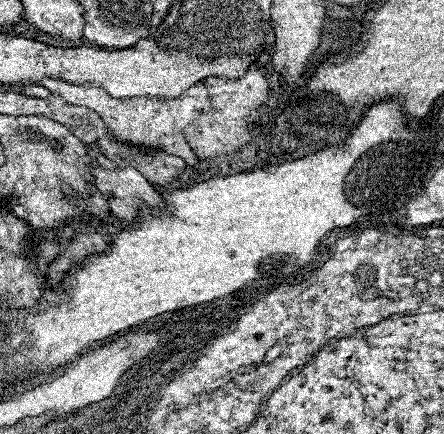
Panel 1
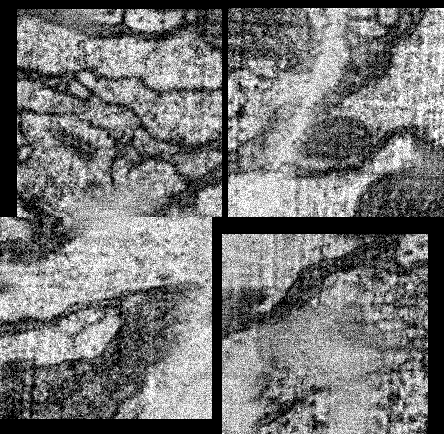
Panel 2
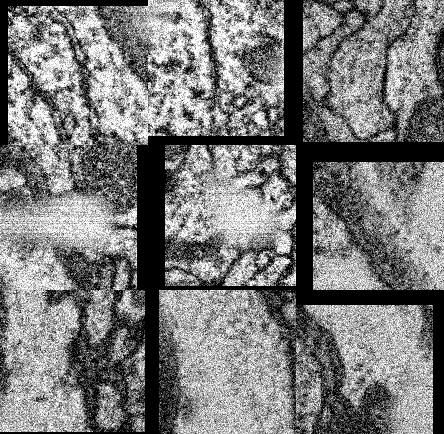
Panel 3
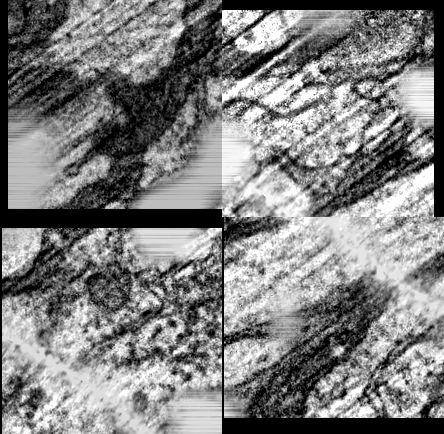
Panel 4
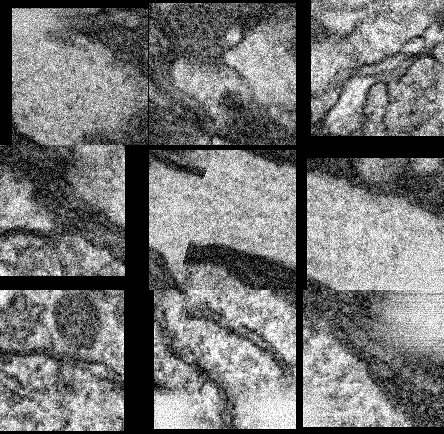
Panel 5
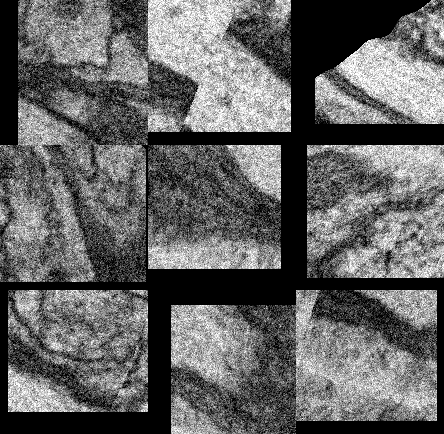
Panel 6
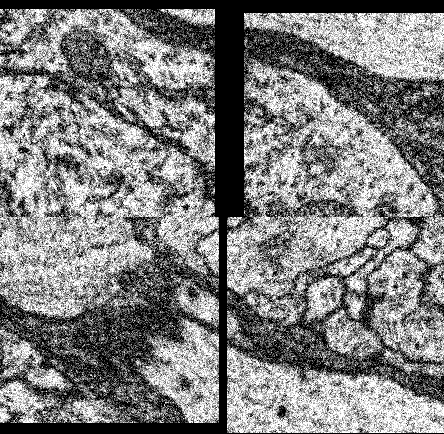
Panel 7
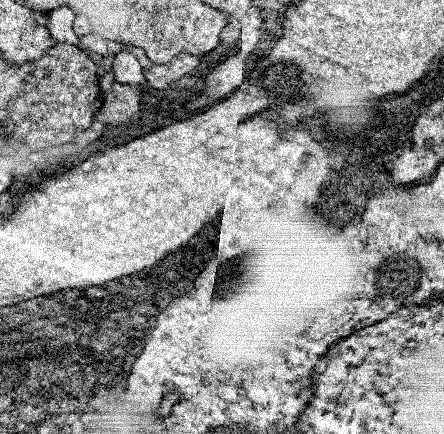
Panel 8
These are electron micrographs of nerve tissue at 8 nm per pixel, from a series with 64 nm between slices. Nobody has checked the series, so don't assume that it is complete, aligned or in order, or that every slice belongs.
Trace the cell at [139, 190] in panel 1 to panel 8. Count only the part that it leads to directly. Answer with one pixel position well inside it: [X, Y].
[127, 70]

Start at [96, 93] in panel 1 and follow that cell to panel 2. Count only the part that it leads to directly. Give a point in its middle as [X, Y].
[191, 119]

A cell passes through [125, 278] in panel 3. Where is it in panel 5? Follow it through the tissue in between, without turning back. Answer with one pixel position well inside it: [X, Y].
[128, 18]

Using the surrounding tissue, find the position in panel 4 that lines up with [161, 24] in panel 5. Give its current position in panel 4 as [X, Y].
[415, 23]

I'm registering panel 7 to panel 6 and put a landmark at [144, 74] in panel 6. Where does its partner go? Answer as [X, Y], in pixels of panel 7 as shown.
[167, 228]

